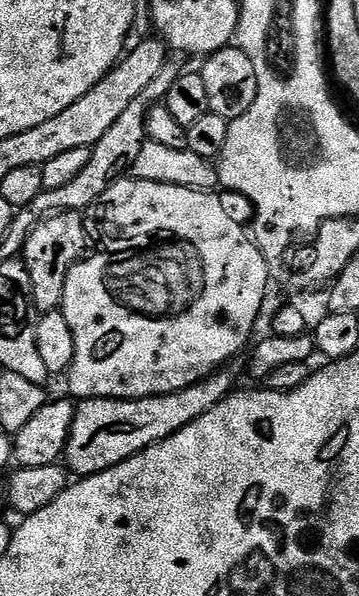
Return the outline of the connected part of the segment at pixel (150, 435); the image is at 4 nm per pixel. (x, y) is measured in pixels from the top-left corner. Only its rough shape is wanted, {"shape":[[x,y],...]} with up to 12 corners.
{"shape":[[220,369],[148,399],[82,400],[65,452],[96,475],[185,429],[231,394]]}

